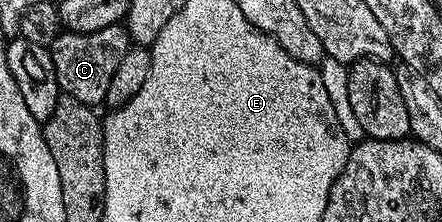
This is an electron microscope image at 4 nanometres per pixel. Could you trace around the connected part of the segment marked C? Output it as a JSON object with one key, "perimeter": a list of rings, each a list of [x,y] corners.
{"perimeter":[[[123,25],[97,29],[97,33],[63,31],[51,42],[49,48],[60,92],[81,101],[86,107],[94,108],[95,103],[102,104],[109,93],[109,81],[113,81],[113,72],[117,65],[121,65],[121,57],[125,57],[128,46],[129,36]]]}

